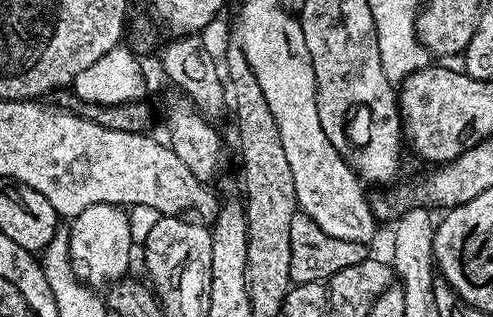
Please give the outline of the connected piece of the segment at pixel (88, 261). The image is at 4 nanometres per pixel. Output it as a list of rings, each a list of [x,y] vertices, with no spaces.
[[[92,204],[72,217],[69,233],[69,261],[82,284],[101,290],[122,279],[129,268],[129,255],[135,251],[129,225],[129,212],[115,204]]]

